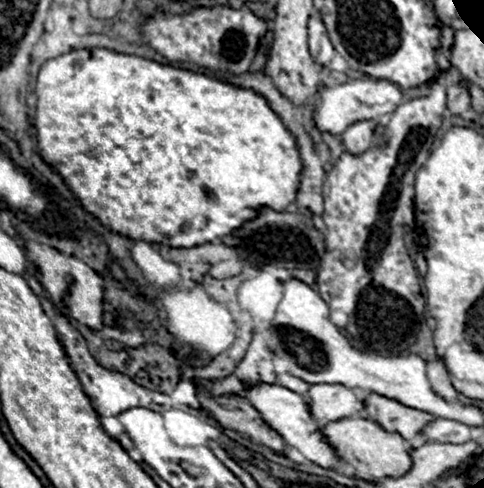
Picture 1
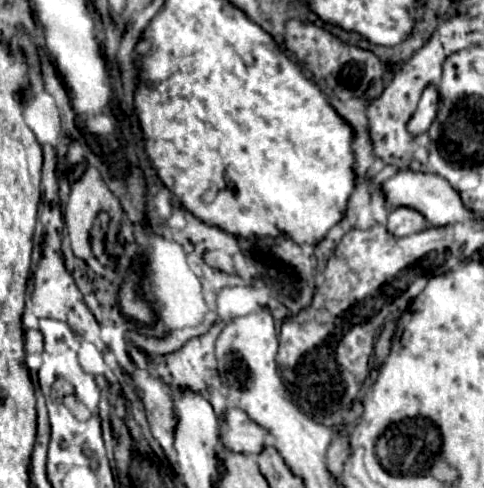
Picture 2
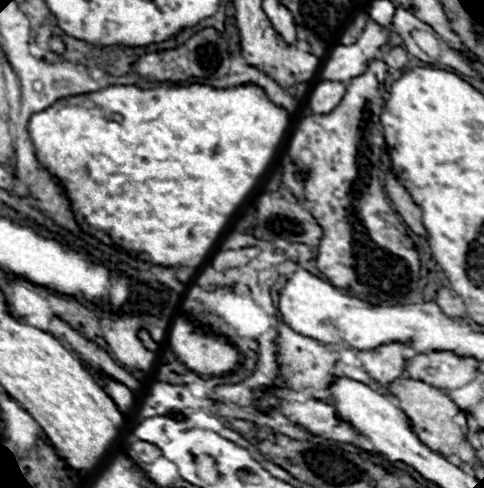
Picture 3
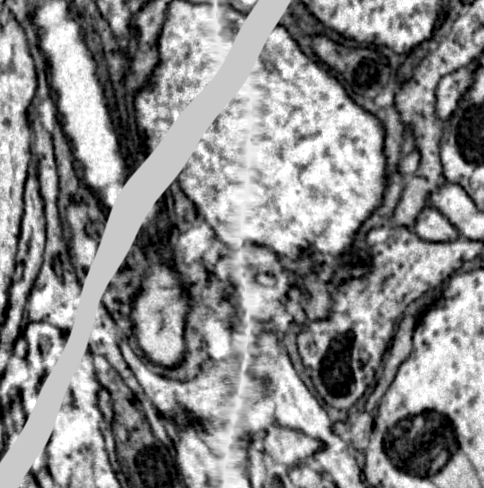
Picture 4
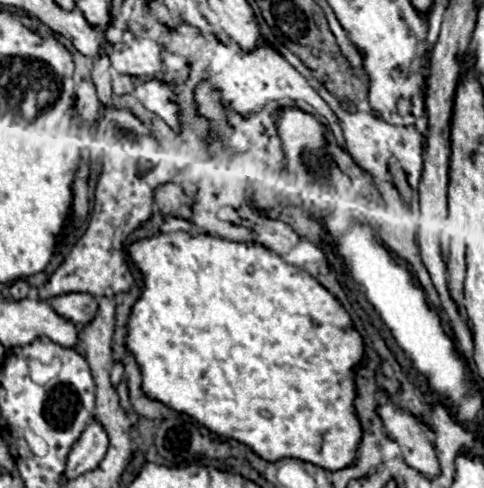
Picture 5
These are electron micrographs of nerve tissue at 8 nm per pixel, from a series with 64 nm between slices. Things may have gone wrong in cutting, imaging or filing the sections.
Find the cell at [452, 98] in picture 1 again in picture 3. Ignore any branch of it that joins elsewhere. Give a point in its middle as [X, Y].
[398, 57]

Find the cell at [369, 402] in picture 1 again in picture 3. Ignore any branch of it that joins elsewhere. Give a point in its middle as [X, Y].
[445, 369]

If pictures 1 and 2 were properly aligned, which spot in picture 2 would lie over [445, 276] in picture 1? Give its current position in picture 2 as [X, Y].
[393, 384]

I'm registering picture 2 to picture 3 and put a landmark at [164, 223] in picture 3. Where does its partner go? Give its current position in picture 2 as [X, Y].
[200, 154]

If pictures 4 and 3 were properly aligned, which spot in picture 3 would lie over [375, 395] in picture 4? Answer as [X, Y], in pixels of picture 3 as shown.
[427, 255]

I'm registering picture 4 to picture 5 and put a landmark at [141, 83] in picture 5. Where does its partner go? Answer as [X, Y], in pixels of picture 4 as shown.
[313, 424]

